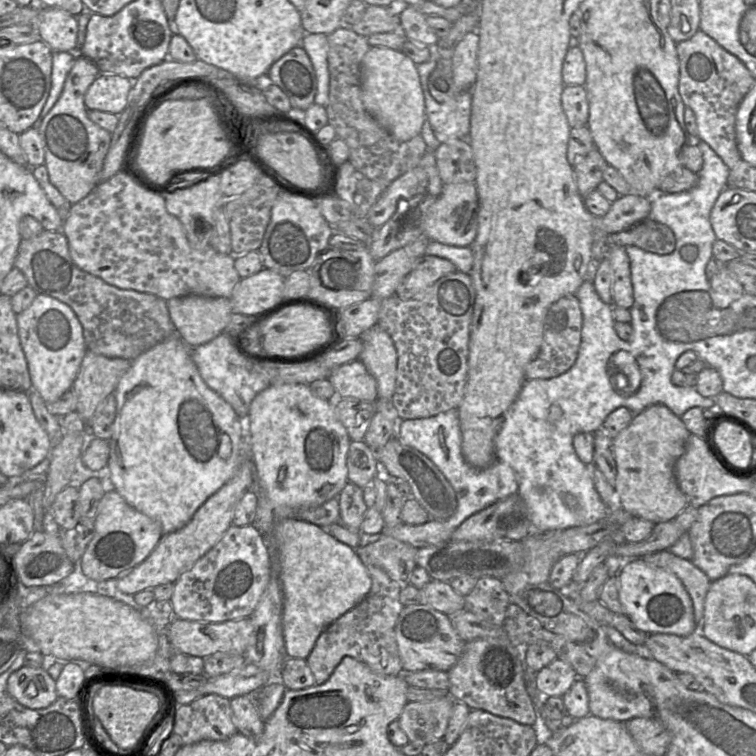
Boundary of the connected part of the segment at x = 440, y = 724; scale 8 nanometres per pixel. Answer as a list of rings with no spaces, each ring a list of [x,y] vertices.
[[[450,695],[430,702],[408,702],[398,721],[409,742],[424,747],[443,739],[455,702]]]

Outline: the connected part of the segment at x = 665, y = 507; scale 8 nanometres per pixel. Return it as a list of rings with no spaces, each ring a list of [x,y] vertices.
[[[654,404],[634,414],[630,424],[612,442],[616,463],[617,504],[633,517],[653,523],[674,519],[688,504],[675,478],[675,463],[685,450],[690,432],[663,404]]]

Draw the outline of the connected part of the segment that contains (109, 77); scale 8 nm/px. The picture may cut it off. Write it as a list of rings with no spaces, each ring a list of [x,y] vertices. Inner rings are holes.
[[[100,73],[88,88],[84,103],[88,110],[119,115],[127,104],[132,81],[112,73]]]

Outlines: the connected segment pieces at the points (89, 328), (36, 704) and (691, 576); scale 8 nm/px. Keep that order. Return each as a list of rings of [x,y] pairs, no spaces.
[[[43,230],[35,237],[22,239],[14,267],[24,274],[28,285],[38,294],[49,295],[71,307],[82,325],[87,349],[96,354],[133,361],[156,344],[177,334],[166,300],[150,293],[117,288],[80,269],[70,256],[68,240],[62,231]]]
[[[23,665],[7,681],[7,693],[29,709],[42,709],[54,703],[58,694],[56,682],[42,667]]]
[[[669,550],[650,553],[640,558],[650,565],[670,571],[680,579],[691,598],[694,619],[699,630],[704,613],[705,597],[712,582],[708,576],[691,560],[676,556]]]

